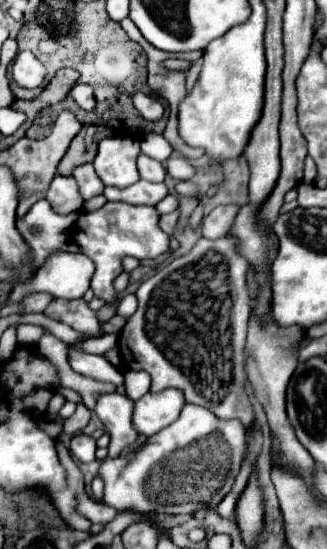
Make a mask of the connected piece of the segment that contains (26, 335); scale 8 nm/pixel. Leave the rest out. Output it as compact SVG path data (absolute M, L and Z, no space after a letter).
M19 325L17 327L17 341L19 343L37 343L43 333L45 333L45 329L39 325Z

